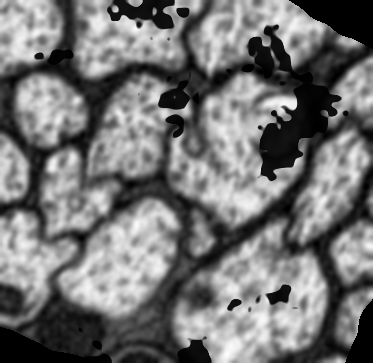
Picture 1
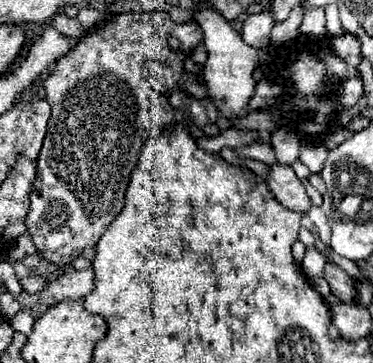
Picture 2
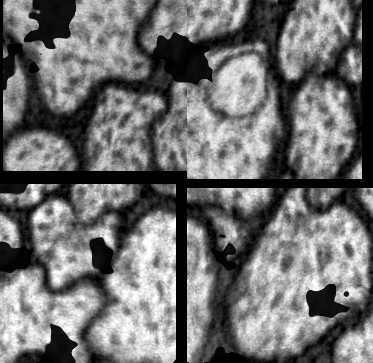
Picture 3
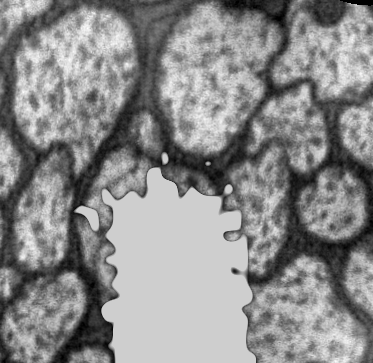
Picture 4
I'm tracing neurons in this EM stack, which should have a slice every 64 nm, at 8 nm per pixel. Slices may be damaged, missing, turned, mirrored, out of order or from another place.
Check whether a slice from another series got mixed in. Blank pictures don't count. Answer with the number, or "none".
2

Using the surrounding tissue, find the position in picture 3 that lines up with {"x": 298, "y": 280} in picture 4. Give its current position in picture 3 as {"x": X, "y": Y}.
{"x": 73, "y": 82}

